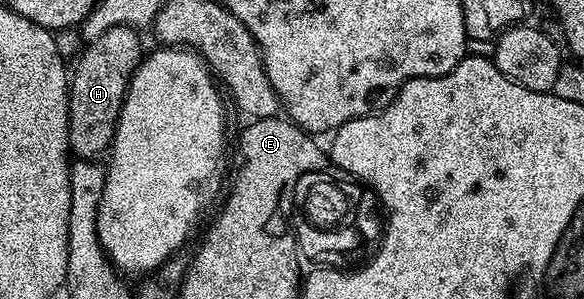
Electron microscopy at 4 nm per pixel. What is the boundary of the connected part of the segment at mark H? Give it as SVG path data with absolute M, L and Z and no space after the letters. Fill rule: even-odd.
M134 26L109 28L109 32L101 32L101 36L90 39L82 47L77 58L79 63L75 70L73 66L69 78L67 96L67 144L76 159L95 160L110 151L127 86L145 57L139 34L140 31Z

